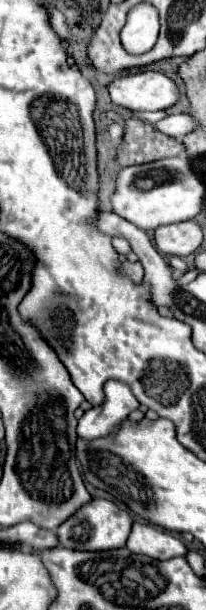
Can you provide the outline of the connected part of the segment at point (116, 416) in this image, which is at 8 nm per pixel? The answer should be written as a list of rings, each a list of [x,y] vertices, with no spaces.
[[[109,379],[103,387],[105,401],[97,407],[85,411],[79,419],[77,435],[83,439],[97,439],[109,435],[121,421],[127,419],[131,411],[139,407],[139,401],[131,393],[129,385],[123,381]]]

